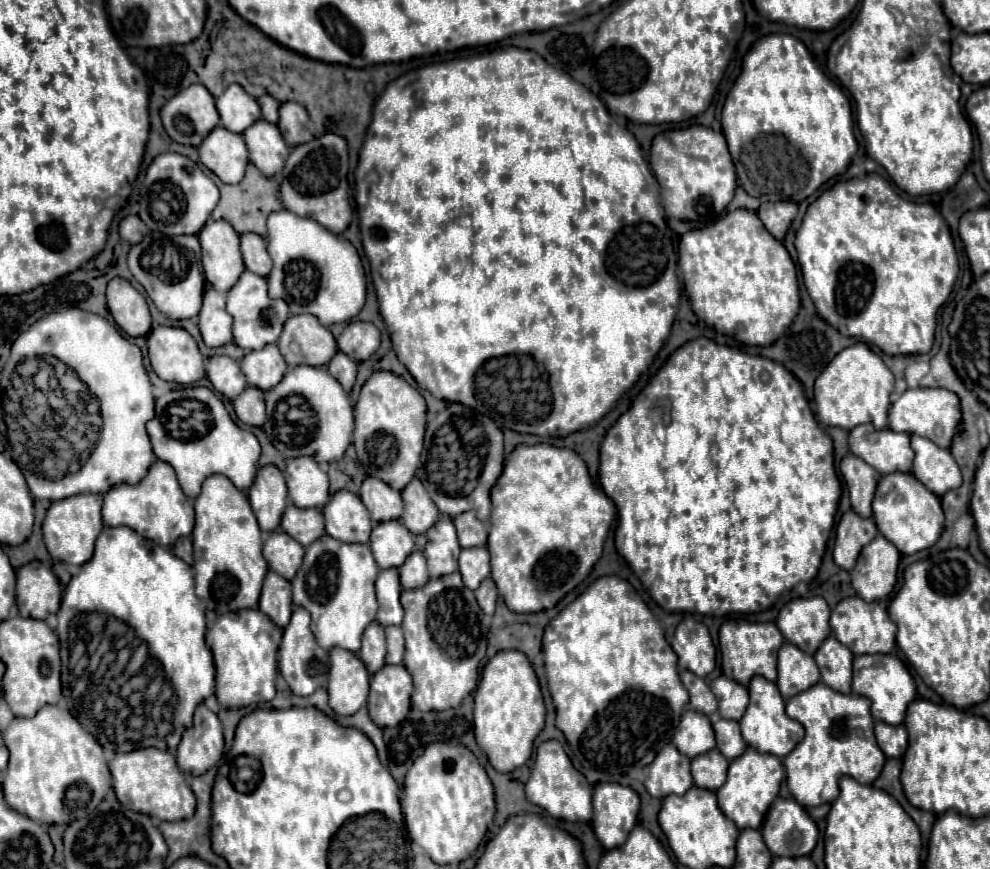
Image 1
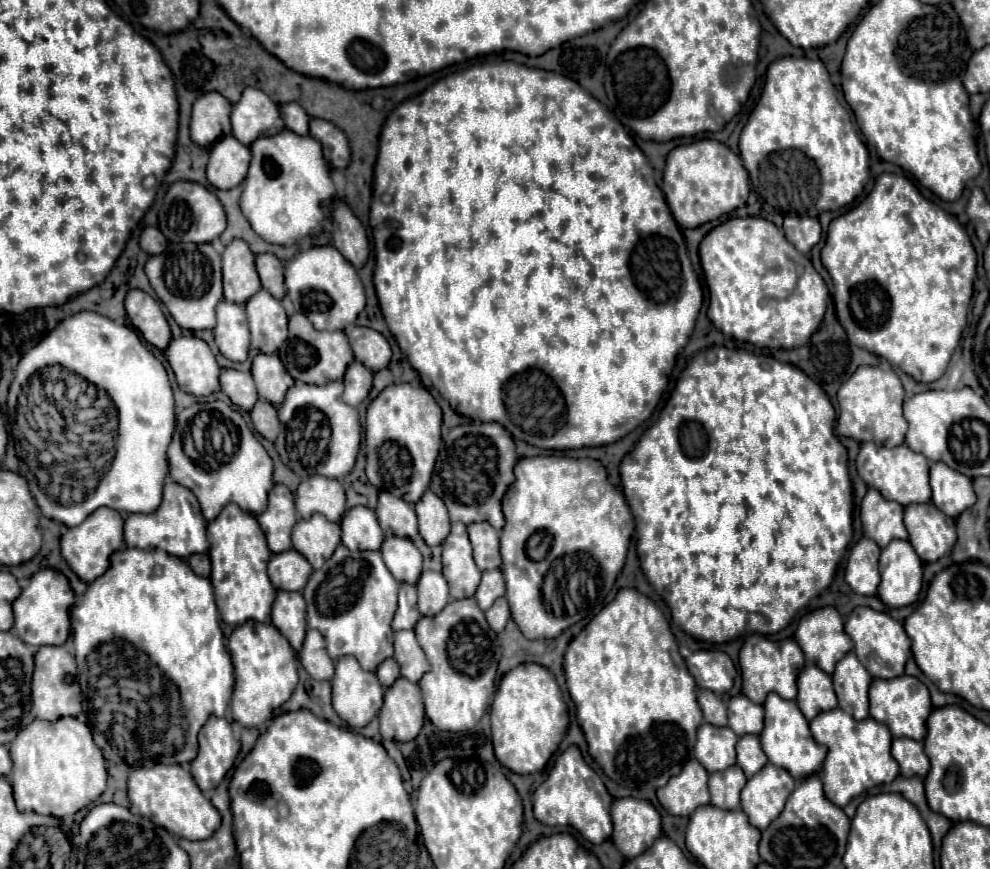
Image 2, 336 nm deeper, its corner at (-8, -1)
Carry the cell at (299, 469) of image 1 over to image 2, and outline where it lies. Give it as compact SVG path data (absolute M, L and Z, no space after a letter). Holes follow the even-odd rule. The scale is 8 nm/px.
M315 475L299 485L295 507L303 519L309 519L313 513L321 513L329 521L339 523L345 515L345 489L335 479Z

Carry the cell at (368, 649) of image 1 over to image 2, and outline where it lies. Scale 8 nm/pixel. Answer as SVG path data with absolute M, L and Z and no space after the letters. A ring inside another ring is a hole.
M385 659L377 669L377 677L385 689L391 687L395 683L395 679L399 679L399 665L395 663L395 659Z

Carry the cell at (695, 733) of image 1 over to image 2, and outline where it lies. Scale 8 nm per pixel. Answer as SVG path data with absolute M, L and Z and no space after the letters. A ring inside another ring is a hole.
M703 723L697 731L697 743L695 743L695 759L703 763L703 767L709 773L723 771L731 765L735 765L735 745L739 737L729 727L715 727L709 723Z

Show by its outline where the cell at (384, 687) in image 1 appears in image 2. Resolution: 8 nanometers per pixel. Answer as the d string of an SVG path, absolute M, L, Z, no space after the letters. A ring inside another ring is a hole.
M399 677L385 691L385 703L379 711L381 735L391 741L413 741L425 721L423 699L417 683Z

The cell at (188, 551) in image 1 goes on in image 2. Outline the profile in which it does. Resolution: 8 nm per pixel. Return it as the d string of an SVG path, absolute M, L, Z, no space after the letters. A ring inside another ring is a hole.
M207 553L205 555L191 555L187 559L187 563L191 565L191 569L197 573L197 575L203 575L203 577L209 577L211 575L211 561L207 559Z

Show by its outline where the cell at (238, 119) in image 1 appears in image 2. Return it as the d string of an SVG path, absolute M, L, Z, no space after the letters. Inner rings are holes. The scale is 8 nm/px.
M247 87L231 113L233 135L243 145L251 145L261 135L277 135L285 129L279 107L259 89Z

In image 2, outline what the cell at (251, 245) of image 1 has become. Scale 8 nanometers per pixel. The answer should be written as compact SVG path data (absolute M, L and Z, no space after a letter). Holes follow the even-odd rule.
M271 253L257 255L255 263L257 263L257 273L261 277L263 289L269 291L271 295L275 295L275 299L283 299L285 297L285 279L283 279L285 267L283 267L283 263Z

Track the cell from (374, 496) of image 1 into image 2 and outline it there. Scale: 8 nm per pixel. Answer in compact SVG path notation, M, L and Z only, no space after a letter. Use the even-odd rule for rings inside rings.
M381 491L379 505L375 511L385 535L407 537L407 539L417 535L417 517L415 517L415 507L411 503L405 503L403 499L387 491Z

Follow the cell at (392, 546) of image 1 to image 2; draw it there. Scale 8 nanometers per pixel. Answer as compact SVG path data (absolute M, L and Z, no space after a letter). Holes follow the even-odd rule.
M387 537L381 545L381 555L383 555L387 569L399 583L417 583L419 581L423 557L421 557L419 549L411 543L411 539Z

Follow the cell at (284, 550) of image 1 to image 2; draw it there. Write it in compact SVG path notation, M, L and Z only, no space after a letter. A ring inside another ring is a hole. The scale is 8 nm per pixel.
M295 549L273 555L269 561L271 583L279 591L303 591L313 567Z

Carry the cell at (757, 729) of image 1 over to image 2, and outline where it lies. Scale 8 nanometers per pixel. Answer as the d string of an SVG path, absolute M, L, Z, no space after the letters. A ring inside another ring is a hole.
M771 693L763 703L763 707L765 707L765 729L759 735L759 741L763 743L763 751L767 753L769 761L775 763L775 767L783 767L785 771L789 771L789 775L795 781L801 781L807 775L817 773L827 757L827 747L815 743L809 731L809 723L799 711L797 703Z

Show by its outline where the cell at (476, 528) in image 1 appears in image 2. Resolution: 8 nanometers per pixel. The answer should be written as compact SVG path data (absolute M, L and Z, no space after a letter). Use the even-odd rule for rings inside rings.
M471 523L467 527L471 545L473 545L473 557L481 571L487 569L499 569L501 567L501 555L499 555L499 531L493 529L489 523Z

